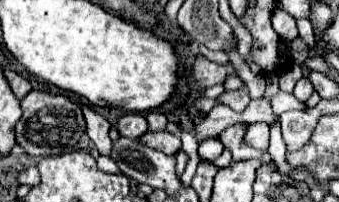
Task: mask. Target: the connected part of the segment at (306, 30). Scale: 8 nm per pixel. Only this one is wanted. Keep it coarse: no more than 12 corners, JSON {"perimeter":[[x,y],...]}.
{"perimeter":[[297,19],[299,35],[313,47],[313,27],[307,19]]}

